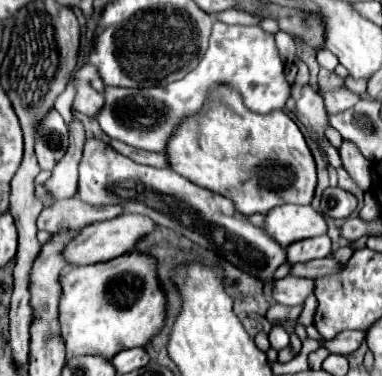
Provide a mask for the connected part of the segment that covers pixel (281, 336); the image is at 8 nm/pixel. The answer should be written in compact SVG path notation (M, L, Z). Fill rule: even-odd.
M273 326L269 332L269 342L275 350L281 350L281 348L289 346L289 334L281 326Z

